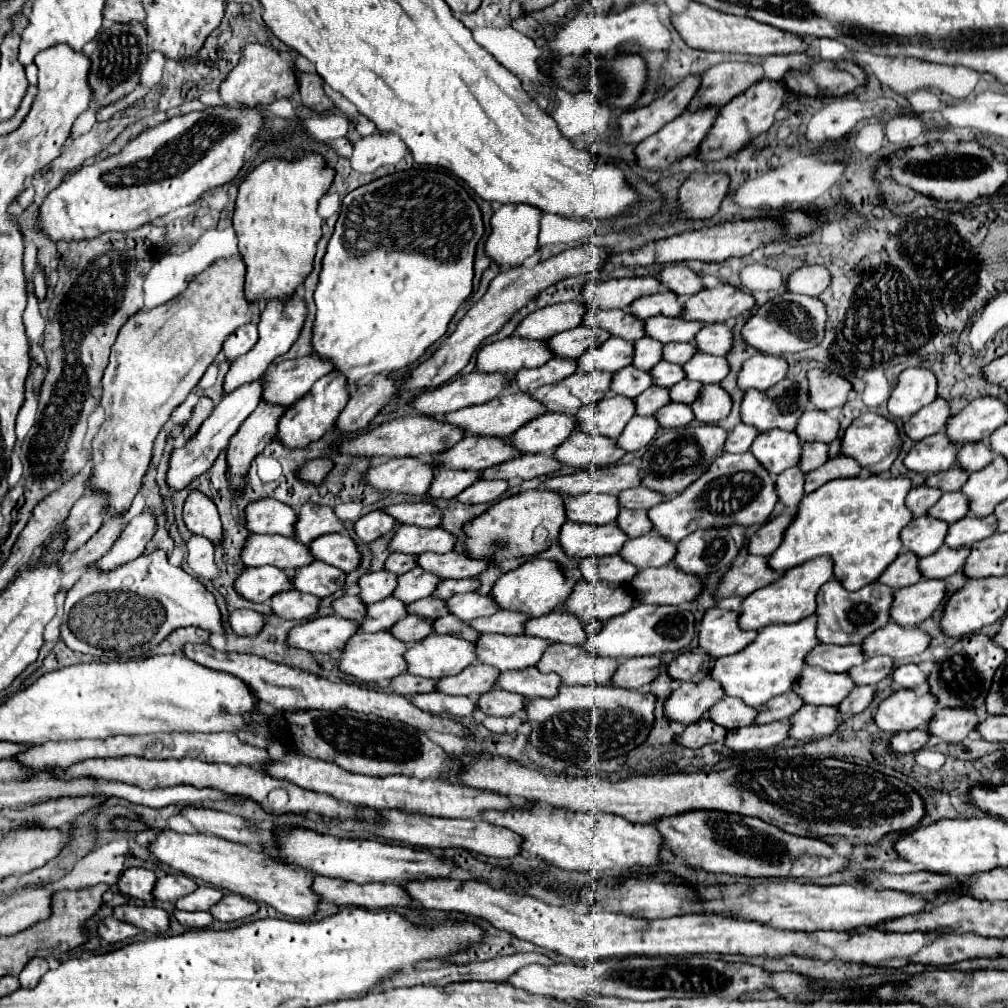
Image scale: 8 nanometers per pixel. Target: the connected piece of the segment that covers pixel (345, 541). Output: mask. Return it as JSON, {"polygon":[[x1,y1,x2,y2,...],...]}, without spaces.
{"polygon":[[324,534,310,544,310,552,316,560,336,566,344,572,354,572,362,562,362,554,348,534]]}

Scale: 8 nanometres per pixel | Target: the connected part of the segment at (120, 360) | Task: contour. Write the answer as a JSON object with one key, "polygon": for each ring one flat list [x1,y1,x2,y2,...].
{"polygon":[[236,256,228,260,216,260,210,268,206,268,188,284,184,294,156,308,136,312,122,326,110,352,110,364,104,370,102,378,100,406,106,412,106,420,92,440,94,470,90,482,92,488,98,486,100,490,108,492,108,506,112,514,124,514,130,508,136,492,140,490,140,480,148,470,154,440,164,422,170,418,172,410,178,408,194,390,206,368,214,362,216,354,220,352,226,336,230,336,240,326,248,324,250,318,258,312,260,308,248,304,244,298,244,262,240,256]]}

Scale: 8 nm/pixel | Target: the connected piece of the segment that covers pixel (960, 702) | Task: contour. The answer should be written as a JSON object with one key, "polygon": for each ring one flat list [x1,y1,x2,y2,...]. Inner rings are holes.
{"polygon":[[980,632,962,636,946,654,946,658,936,662,936,668,928,676,930,692,938,698,940,708,958,708,958,706,972,706,980,708,988,696,992,676,998,666,1004,662,1006,650,994,642,994,638,984,636]]}

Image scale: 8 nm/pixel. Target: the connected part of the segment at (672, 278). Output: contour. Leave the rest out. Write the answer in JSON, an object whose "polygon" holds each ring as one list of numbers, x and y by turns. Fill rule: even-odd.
{"polygon":[[668,264,662,274,660,274,660,282,664,286,668,286,668,290,672,290,678,296,692,296,698,290,704,288,702,284,702,276,692,272,688,266,684,264]]}

